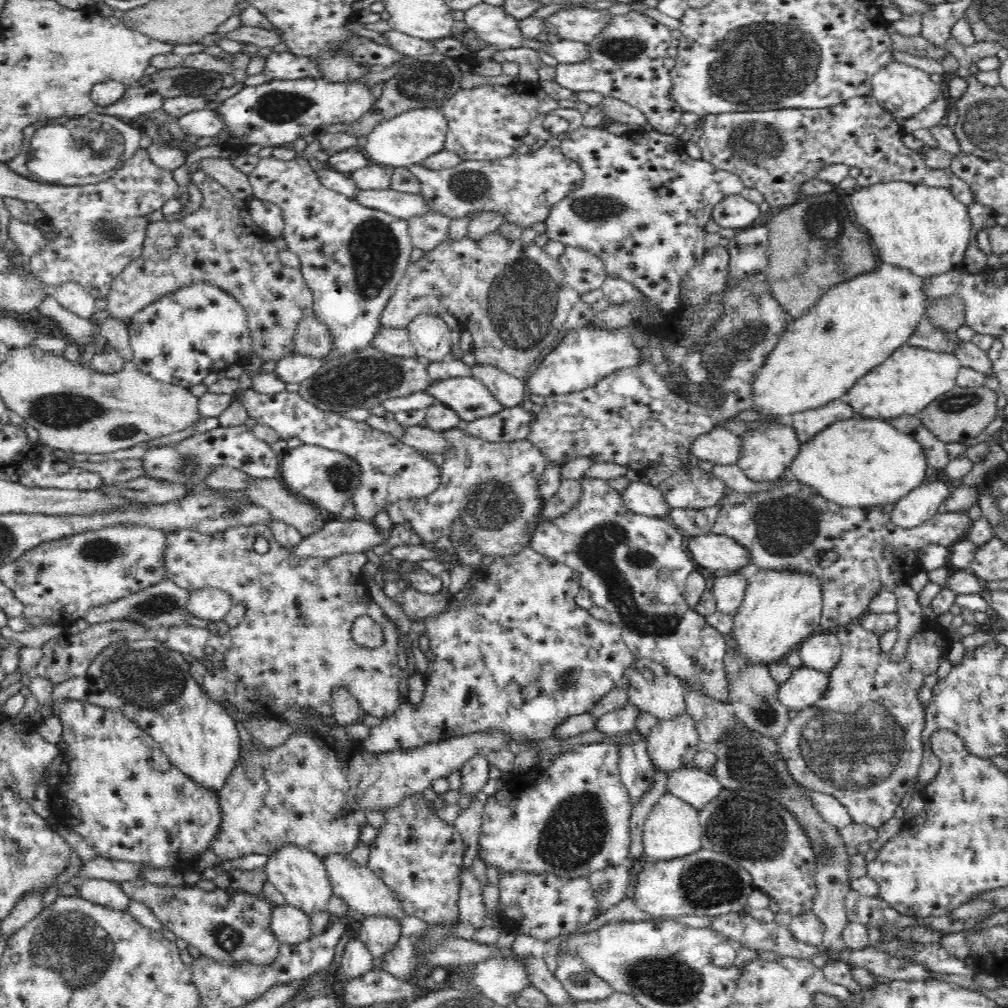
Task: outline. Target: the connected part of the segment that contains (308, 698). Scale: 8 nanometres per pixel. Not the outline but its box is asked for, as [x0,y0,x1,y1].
[155,521,399,721]

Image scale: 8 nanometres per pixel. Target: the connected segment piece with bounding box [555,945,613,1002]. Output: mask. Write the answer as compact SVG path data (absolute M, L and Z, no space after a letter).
M560 945L556 961L555 977L575 1000L598 1001L613 991L612 985L600 978L577 950Z

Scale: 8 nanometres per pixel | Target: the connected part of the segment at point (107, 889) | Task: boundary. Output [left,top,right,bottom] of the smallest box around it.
[78,879,130,912]

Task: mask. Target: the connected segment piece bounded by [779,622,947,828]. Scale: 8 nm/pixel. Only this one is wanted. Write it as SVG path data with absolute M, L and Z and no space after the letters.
M923 622L910 639L904 662L895 666L889 662L888 656L880 656L878 632L873 633L861 623L838 627L841 656L835 668L829 672L830 692L825 699L794 716L780 737L779 747L793 780L804 787L834 796L854 822L880 827L893 817L894 809L901 804L907 789L919 774L924 752L922 734L926 722L926 707L920 694L925 686L924 678L936 673L938 659L947 652L946 645L942 644L945 638L940 636L940 629L943 628L938 624Z

